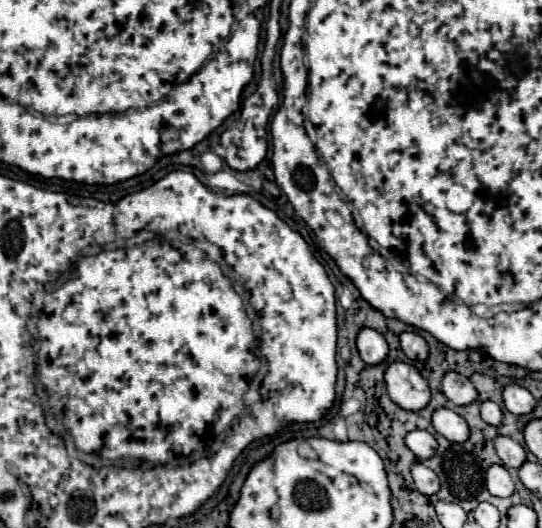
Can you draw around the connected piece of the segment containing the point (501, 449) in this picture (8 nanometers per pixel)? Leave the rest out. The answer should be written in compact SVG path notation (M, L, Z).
M499 435L499 437L495 437L493 445L495 445L495 451L505 467L519 469L521 463L525 461L525 449L519 443L515 443L511 437Z

